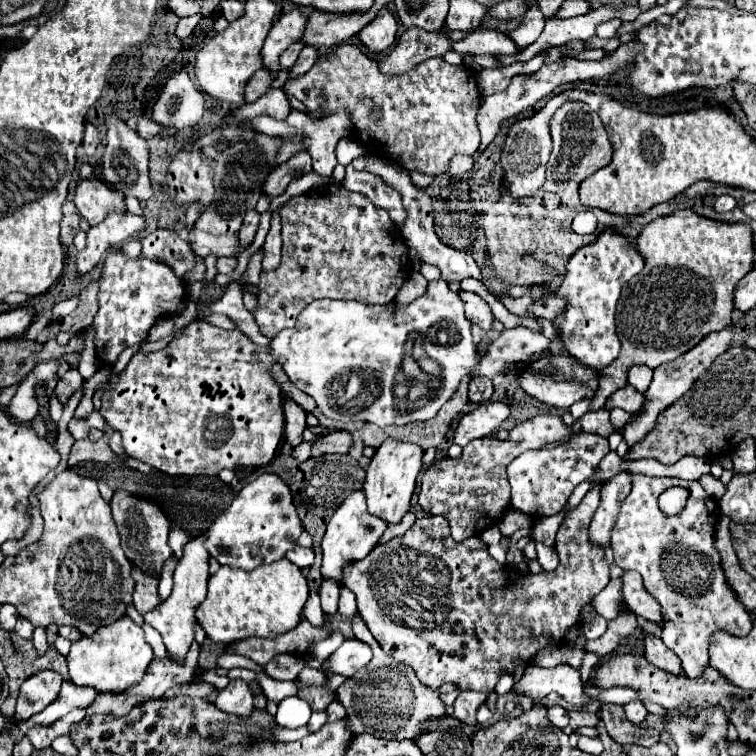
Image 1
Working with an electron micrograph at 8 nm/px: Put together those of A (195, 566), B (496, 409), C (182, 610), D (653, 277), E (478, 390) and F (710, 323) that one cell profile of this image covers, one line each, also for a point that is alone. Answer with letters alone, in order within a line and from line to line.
A C
B
D F
E

